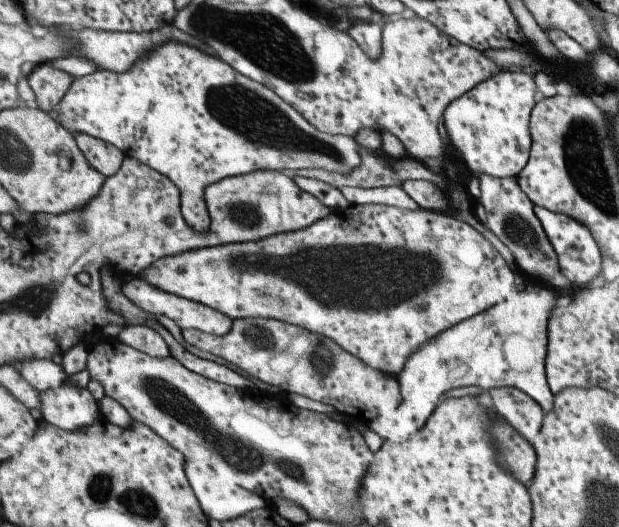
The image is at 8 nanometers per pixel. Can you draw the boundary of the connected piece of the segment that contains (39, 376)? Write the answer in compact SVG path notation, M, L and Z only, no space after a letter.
M29 358L25 362L19 362L17 368L21 372L21 376L41 392L57 388L57 386L65 384L69 378L62 366L53 360Z

